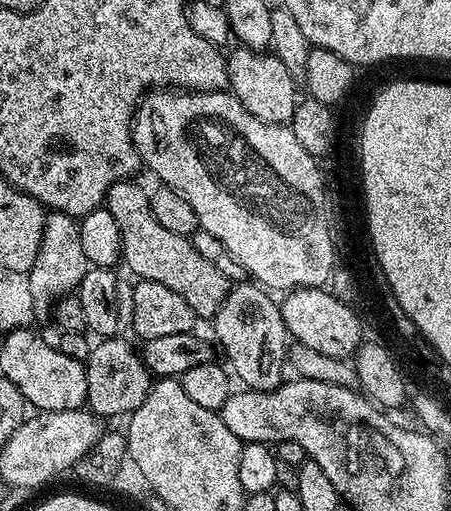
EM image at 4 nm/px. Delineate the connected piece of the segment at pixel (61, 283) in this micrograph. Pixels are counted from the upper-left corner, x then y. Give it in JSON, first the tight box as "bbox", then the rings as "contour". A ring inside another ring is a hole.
{"bbox":[27,211,89,318],"contour":[[[62,211],[46,214],[39,254],[35,257],[32,269],[27,272],[31,310],[36,318],[43,316],[46,318],[52,312],[53,304],[62,296],[74,292],[86,275],[89,262],[86,254],[83,253],[80,232],[80,224],[74,216],[63,214]]]}

